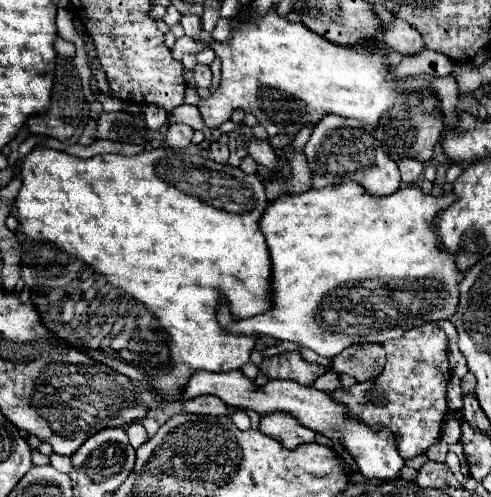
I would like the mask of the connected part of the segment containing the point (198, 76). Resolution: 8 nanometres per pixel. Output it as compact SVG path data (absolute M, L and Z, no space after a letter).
M196 64L196 68L194 68L194 80L196 80L198 88L210 88L210 82L212 82L212 70L210 70L210 66Z

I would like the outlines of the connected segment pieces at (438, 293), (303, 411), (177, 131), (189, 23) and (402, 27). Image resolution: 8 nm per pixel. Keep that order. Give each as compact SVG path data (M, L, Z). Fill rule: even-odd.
M356 182L278 196L268 202L258 222L272 262L272 308L250 318L234 318L226 298L220 296L218 324L232 334L264 334L276 340L290 340L324 358L334 358L350 344L382 344L390 338L400 338L408 328L420 326L426 320L452 318L458 304L458 280L462 272L456 270L450 254L442 254L436 248L438 238L432 232L436 212L452 202L454 194L444 194L440 198L432 194L426 196L416 184L402 186L398 192L384 198L368 196Z
M242 370L232 372L194 372L186 386L180 392L180 402L202 396L202 394L214 394L220 400L224 400L228 406L254 410L256 414L268 414L268 412L288 412L294 414L300 424L304 424L310 430L322 432L332 442L342 444L342 448L352 456L352 460L358 466L358 472L364 478L376 478L376 480L394 480L398 478L402 466L406 466L406 460L396 450L396 440L388 428L370 428L366 424L358 424L354 416L348 416L348 412L330 400L328 392L320 392L316 388L308 388L302 384L296 384L292 380L268 380L264 386L256 386L254 380L250 380Z
M170 124L166 130L166 144L172 148L186 148L192 142L194 128L188 124Z
M184 14L180 24L184 26L184 32L186 36L190 36L194 42L200 42L200 34L202 34L202 22L198 16L194 14Z
M394 18L390 24L384 24L380 30L384 42L388 48L402 52L402 54L418 54L424 50L422 36L418 34L416 28L412 28L408 22Z

